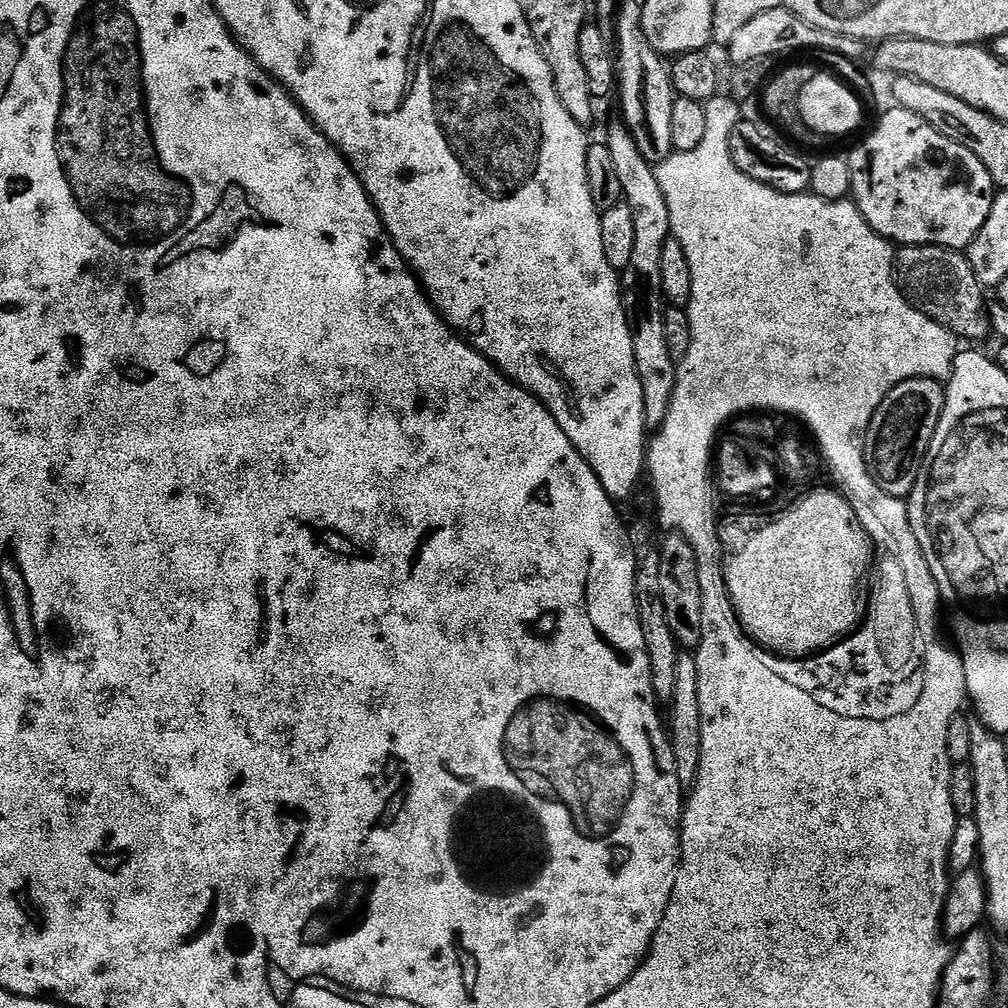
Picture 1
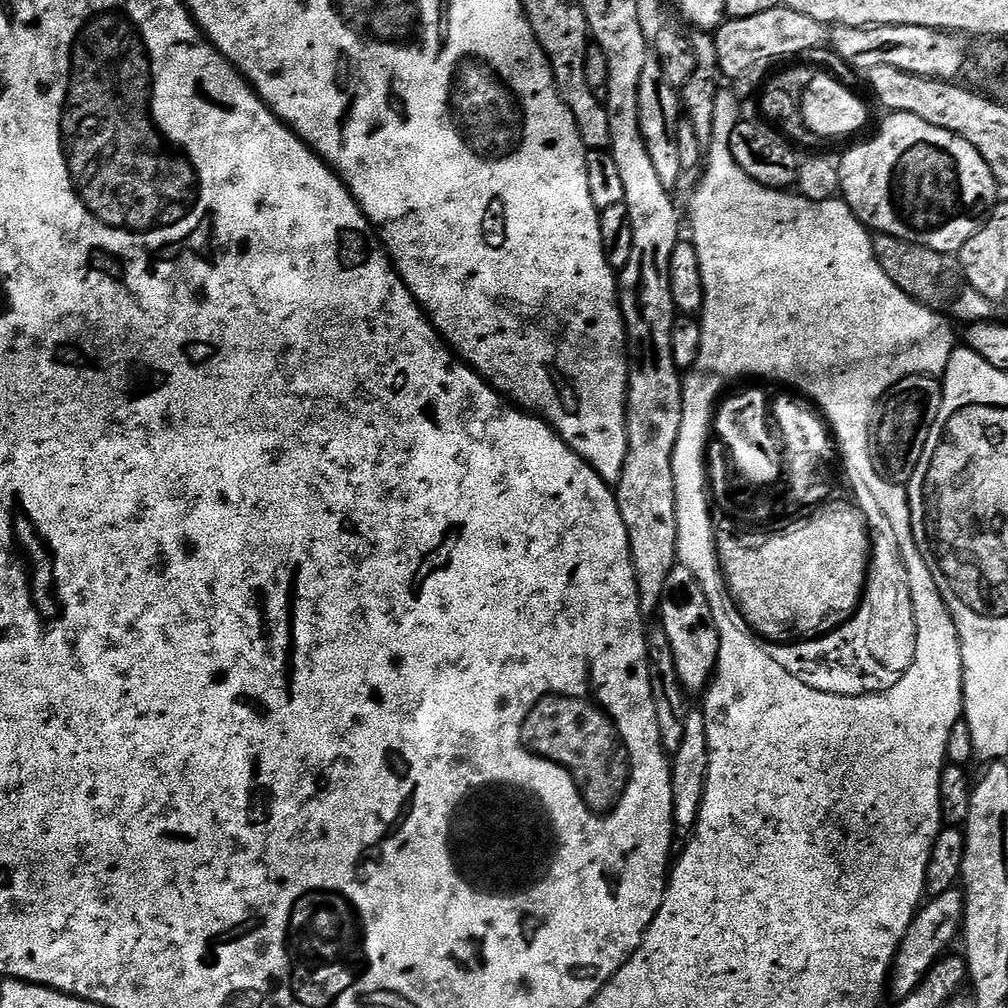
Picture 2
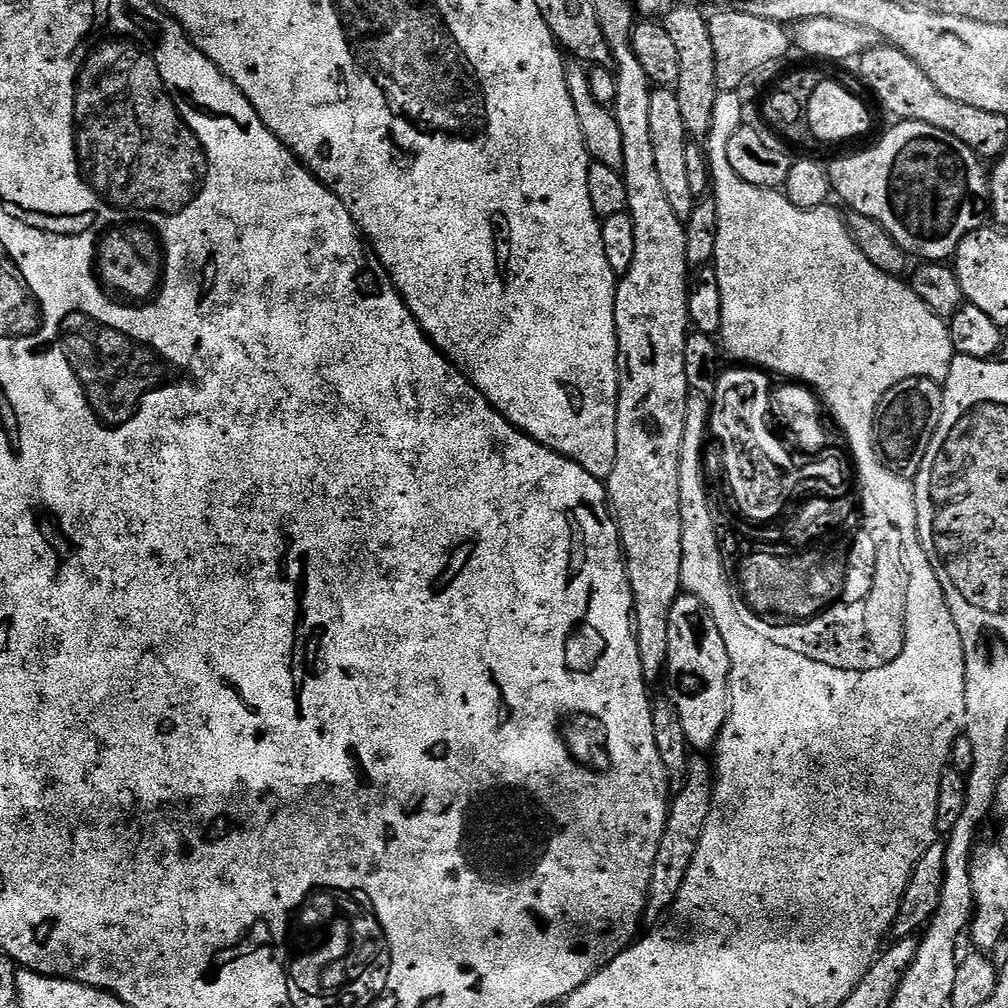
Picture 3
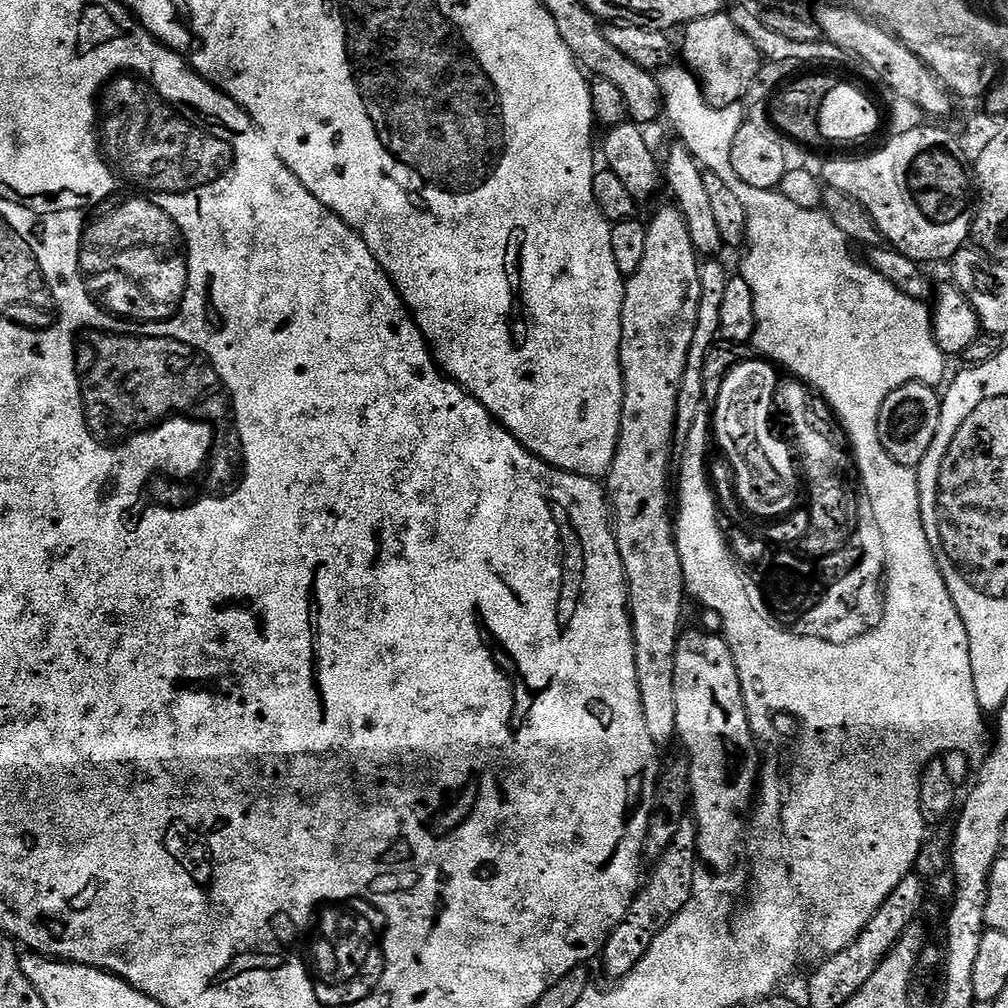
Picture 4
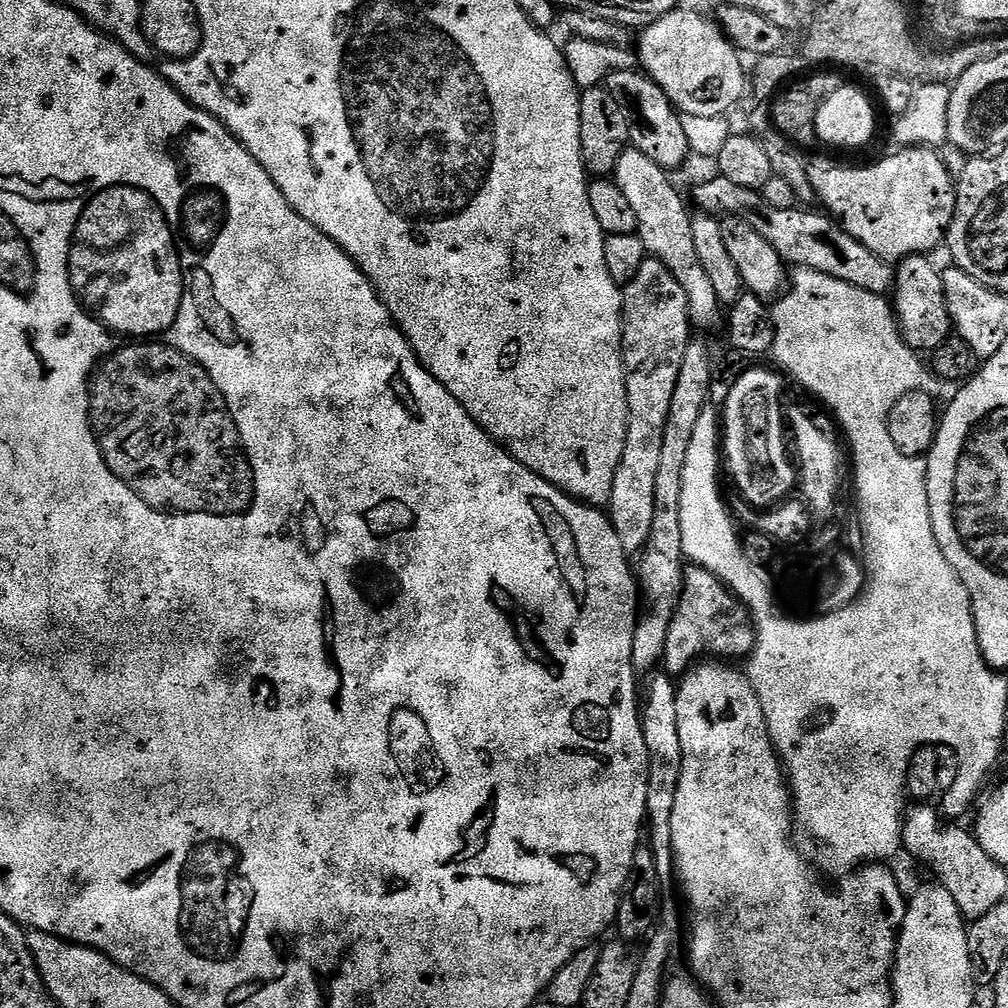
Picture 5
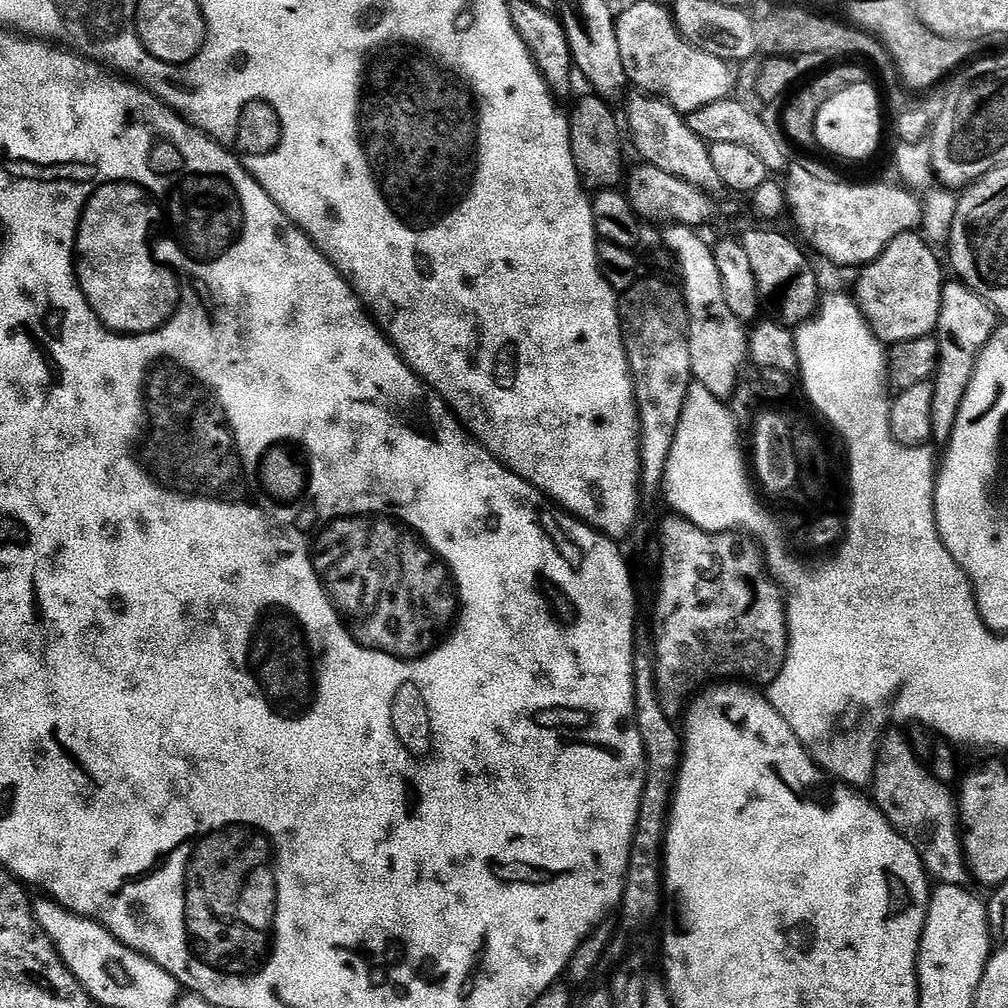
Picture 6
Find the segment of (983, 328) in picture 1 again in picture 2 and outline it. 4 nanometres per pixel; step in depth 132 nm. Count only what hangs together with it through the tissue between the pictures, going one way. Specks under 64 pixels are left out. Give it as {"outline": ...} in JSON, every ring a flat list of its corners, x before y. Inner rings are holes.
{"outline":[[883,234,873,235,872,245,874,254,878,258,878,266,886,270,890,282,894,282,898,290,902,290,919,304,925,304,927,308,933,310,944,310,960,293,962,287,960,261,953,253,930,250,921,244]]}

